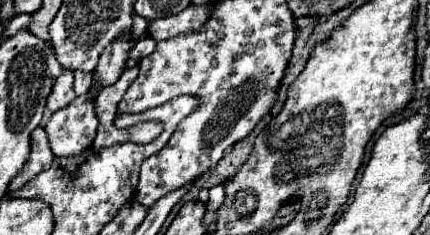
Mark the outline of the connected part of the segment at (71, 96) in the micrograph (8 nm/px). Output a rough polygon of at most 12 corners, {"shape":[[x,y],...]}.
{"shape":[[73,72],[55,82],[47,110],[57,112],[75,100]]}

